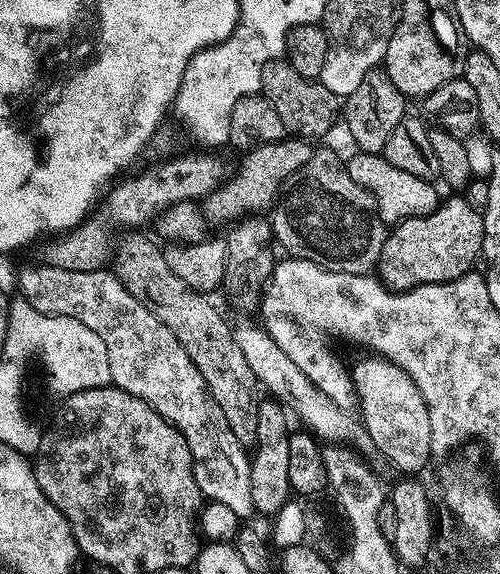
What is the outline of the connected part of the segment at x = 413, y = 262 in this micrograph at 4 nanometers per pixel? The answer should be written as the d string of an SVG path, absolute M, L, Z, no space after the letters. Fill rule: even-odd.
M451 196L444 201L431 214L420 218L406 218L404 222L398 223L388 233L385 244L381 248L377 277L388 290L402 292L411 290L415 286L428 286L438 282L452 282L462 274L472 273L471 266L480 261L483 253L483 215L478 209L474 210L463 196Z

